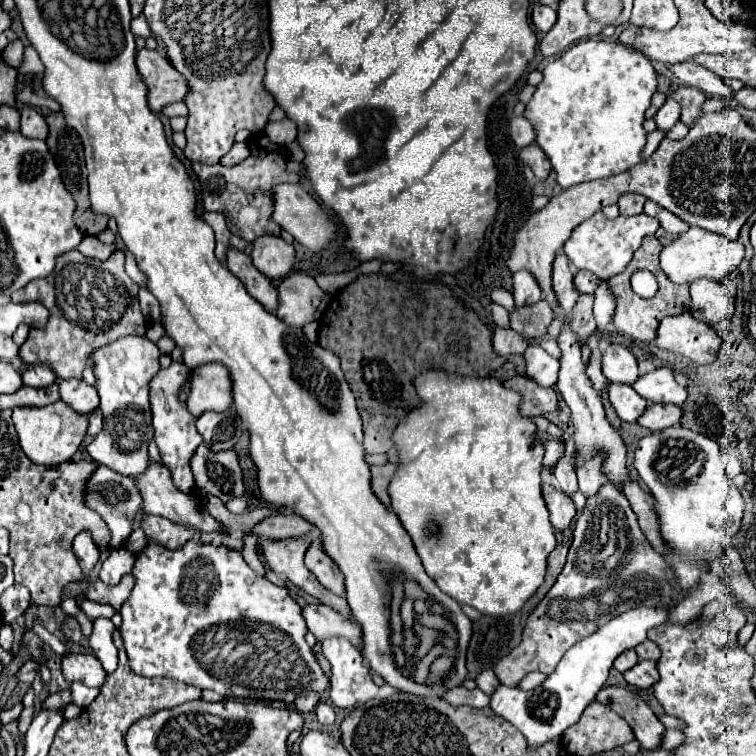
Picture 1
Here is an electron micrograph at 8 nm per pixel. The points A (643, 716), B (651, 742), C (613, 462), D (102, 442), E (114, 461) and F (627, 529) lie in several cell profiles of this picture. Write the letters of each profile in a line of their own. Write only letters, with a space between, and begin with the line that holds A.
A B
C
D E
F

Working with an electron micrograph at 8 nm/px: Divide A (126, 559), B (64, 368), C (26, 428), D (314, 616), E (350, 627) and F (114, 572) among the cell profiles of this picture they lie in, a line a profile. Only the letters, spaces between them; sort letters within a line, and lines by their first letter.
A F
B
C
D E

